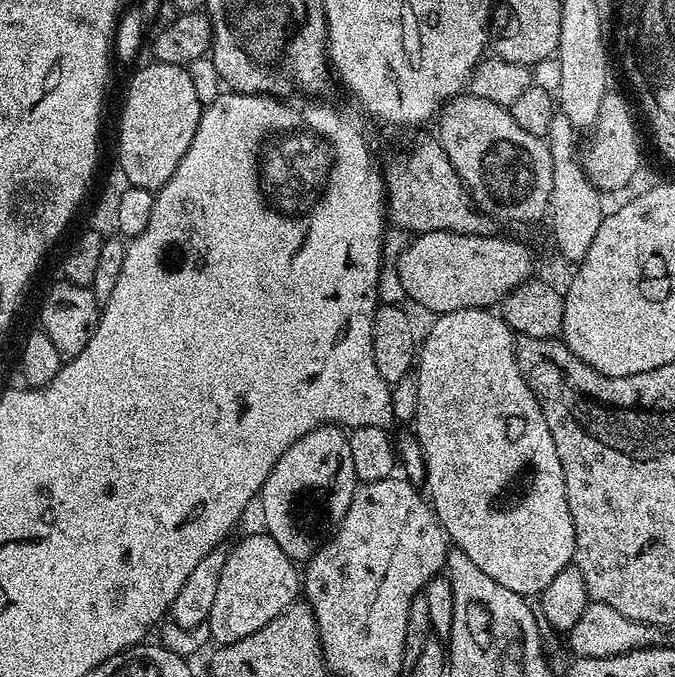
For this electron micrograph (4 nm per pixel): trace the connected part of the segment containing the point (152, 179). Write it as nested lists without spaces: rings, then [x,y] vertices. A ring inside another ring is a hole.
[[[145,63],[137,67],[136,84],[132,82],[132,100],[128,100],[128,112],[119,109],[120,168],[127,183],[134,188],[158,190],[178,170],[182,154],[190,150],[202,105],[194,94],[194,82],[190,82],[187,67],[151,68]]]

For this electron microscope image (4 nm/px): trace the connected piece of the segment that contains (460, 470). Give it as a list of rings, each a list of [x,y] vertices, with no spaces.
[[[463,308],[453,312],[437,315],[432,329],[422,336],[418,348],[418,363],[414,368],[416,385],[418,386],[418,406],[414,421],[414,435],[424,455],[424,476],[426,479],[427,499],[432,510],[444,528],[449,541],[464,551],[498,586],[506,586],[506,590],[514,590],[514,594],[525,598],[539,597],[541,592],[554,582],[557,574],[573,563],[576,554],[576,531],[570,518],[570,506],[566,502],[566,478],[562,470],[562,462],[558,462],[558,449],[554,446],[554,434],[550,426],[546,426],[546,418],[540,409],[538,398],[530,390],[526,378],[522,378],[522,370],[518,370],[516,361],[516,341],[512,328],[504,321],[504,317],[487,308]]]

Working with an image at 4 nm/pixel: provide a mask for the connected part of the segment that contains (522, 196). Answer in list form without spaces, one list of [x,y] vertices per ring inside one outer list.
[[[471,94],[452,97],[438,113],[438,139],[446,158],[458,170],[462,182],[480,211],[497,222],[536,220],[548,212],[554,182],[554,166],[547,143],[522,130],[509,109]]]

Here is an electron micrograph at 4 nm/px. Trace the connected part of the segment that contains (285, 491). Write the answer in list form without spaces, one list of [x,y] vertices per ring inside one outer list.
[[[335,424],[318,426],[310,430],[310,434],[298,438],[298,442],[294,442],[294,446],[290,446],[290,450],[286,450],[286,454],[278,458],[274,470],[270,470],[270,478],[266,478],[258,497],[260,512],[264,515],[263,531],[272,536],[278,546],[282,546],[291,560],[307,562],[342,522],[346,510],[350,510],[350,502],[357,487],[354,458],[350,458],[348,432]]]

